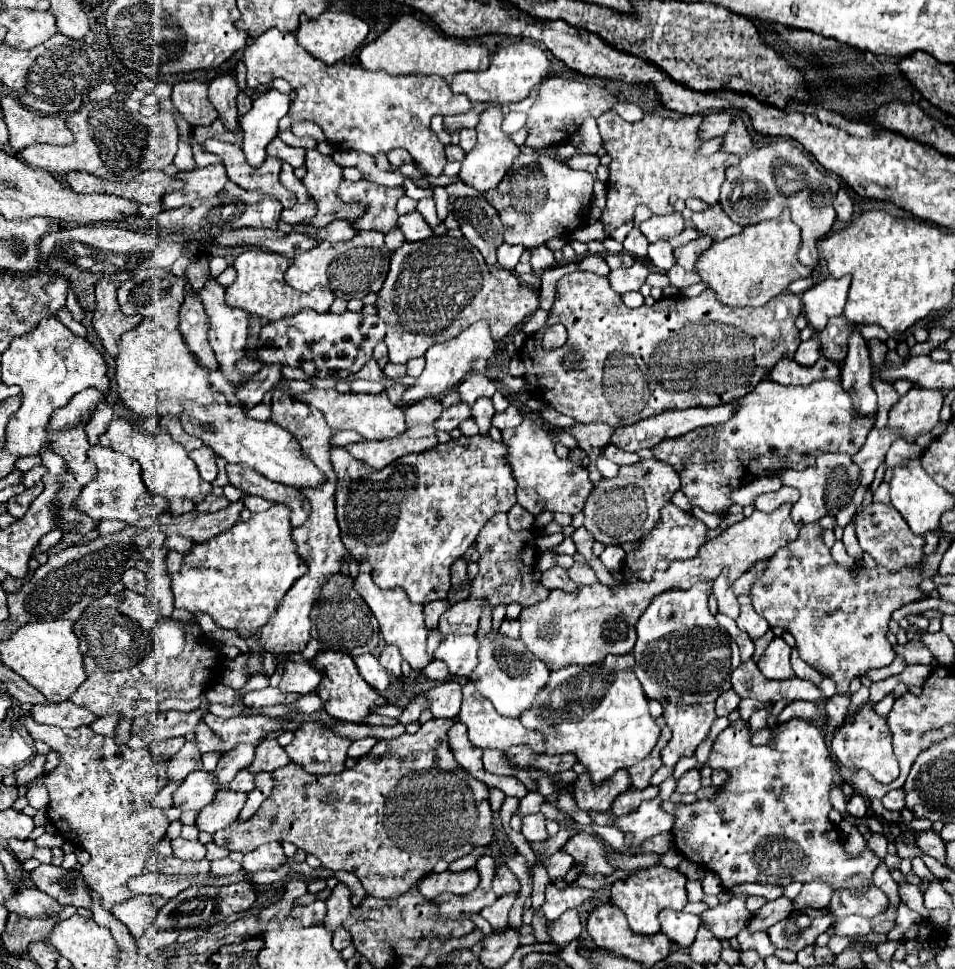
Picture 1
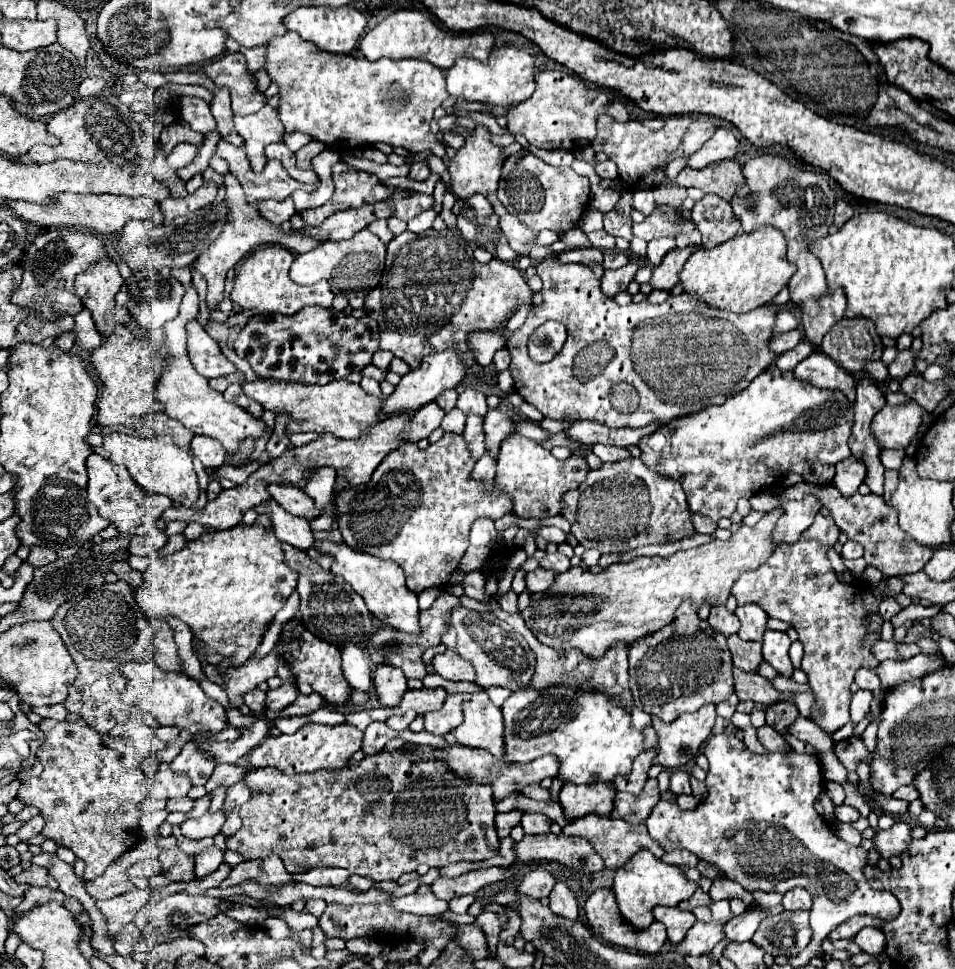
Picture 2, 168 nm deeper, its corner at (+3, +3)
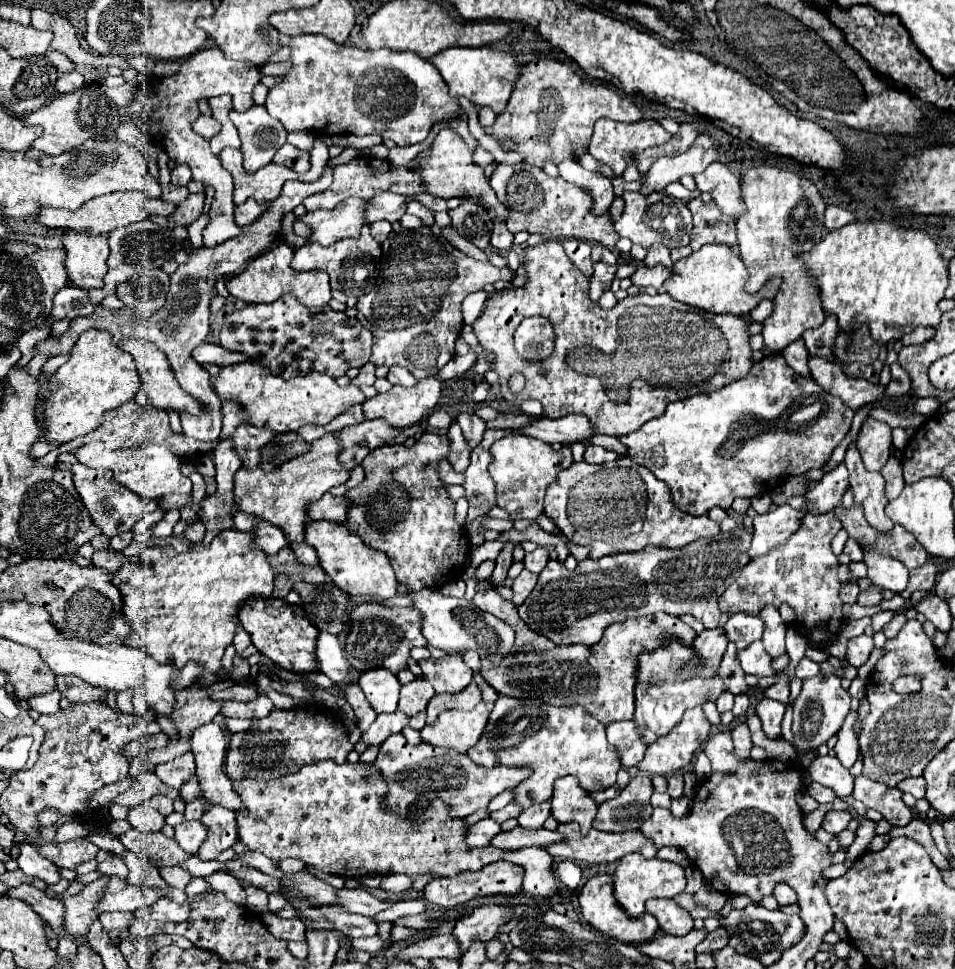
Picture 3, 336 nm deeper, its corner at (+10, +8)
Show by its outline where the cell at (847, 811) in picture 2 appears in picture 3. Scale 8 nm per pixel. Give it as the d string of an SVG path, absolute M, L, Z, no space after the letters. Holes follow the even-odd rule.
M829 811L829 813L825 815L821 827L823 827L825 831L837 835L837 833L841 833L843 829L847 829L849 821L851 821L851 815L849 815L847 811Z

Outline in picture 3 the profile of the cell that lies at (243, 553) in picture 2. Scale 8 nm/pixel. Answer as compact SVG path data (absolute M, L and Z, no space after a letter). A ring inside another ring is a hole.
M225 529L225 531L219 533L207 547L201 545L201 543L195 543L195 545L191 545L191 549L185 551L185 553L177 553L171 545L167 545L167 547L147 547L147 549L141 553L141 557L139 557L137 563L135 563L135 561L133 561L133 563L127 563L127 565L123 567L123 571L117 571L115 577L113 577L115 587L119 587L119 591L121 591L121 595L123 595L123 613L125 613L125 619L127 619L127 623L133 627L133 633L127 637L127 645L129 645L129 647L135 647L135 649L143 649L143 651L147 651L155 661L173 665L173 667L177 667L177 669L183 669L187 661L195 659L195 661L201 661L207 671L219 671L219 669L221 669L223 651L233 643L233 637L235 637L235 631L237 631L237 619L235 619L235 615L239 613L239 607L241 607L247 599L251 599L251 597L271 597L273 587L275 587L273 581L275 581L275 571L271 569L271 565L269 565L267 557L263 555L263 551L259 551L259 545L255 543L255 533L241 533L241 531L237 531L237 529Z

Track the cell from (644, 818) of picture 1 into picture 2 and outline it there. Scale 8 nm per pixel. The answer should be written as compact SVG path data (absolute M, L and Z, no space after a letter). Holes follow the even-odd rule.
M584 816L584 818L578 818L578 820L570 822L562 830L564 830L566 836L582 836L582 838L586 838L596 848L596 852L602 856L604 866L612 868L612 870L624 866L638 850L650 850L656 858L662 856L662 848L658 848L658 844L654 840L650 840L644 824L634 826L634 824L622 824L622 820L600 818L600 816Z

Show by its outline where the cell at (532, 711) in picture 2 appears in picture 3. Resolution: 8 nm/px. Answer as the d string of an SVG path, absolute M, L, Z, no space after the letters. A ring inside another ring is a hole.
M499 695L483 737L467 753L483 767L533 767L533 775L515 789L515 801L523 807L551 799L553 781L573 775L585 791L599 791L615 785L621 757L605 737L605 725L583 707L555 707L539 699L517 699Z

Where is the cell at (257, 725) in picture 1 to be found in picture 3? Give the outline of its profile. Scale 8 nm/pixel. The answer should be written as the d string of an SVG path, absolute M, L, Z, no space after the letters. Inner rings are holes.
M185 753L181 757L175 757L171 763L161 763L155 767L157 777L167 783L173 789L179 789L191 775L195 775L195 761L191 759L191 753Z

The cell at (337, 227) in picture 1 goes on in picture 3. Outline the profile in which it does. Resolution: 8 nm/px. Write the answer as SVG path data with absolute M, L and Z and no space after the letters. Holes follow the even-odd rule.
M375 221L375 223L371 225L371 235L373 235L379 243L383 243L383 241L389 237L389 233L391 233L391 223L387 223L387 221Z

